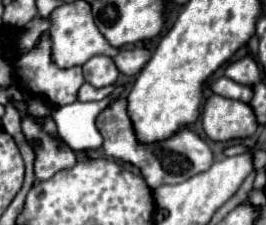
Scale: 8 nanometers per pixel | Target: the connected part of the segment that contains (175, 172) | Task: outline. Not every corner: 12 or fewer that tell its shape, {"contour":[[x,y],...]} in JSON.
{"contour":[[126,99],[100,115],[104,153],[142,171],[148,187],[182,183],[212,165],[188,127],[136,139]]}

